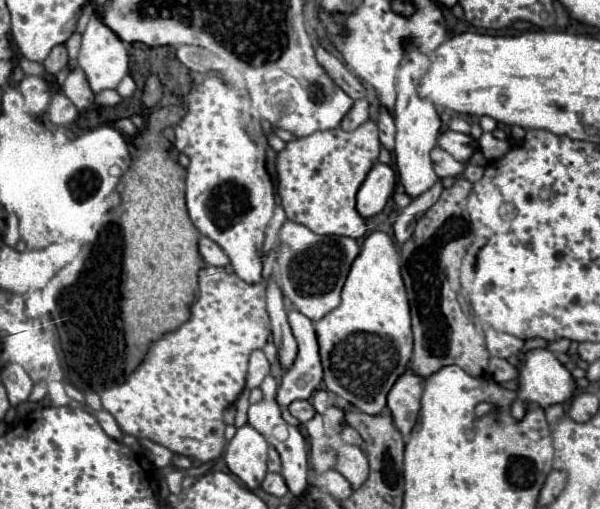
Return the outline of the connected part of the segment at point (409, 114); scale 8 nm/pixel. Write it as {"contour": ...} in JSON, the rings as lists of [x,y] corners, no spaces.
{"contour":[[[404,43],[404,61],[402,61],[402,73],[400,73],[400,95],[396,97],[396,105],[394,105],[394,121],[396,121],[396,167],[398,167],[398,175],[400,181],[406,189],[408,195],[418,197],[424,191],[428,191],[434,183],[436,183],[436,173],[432,169],[432,161],[430,161],[430,149],[438,143],[438,135],[440,135],[440,115],[436,111],[436,105],[430,99],[424,99],[418,95],[416,87],[420,85],[422,77],[428,73],[430,61],[428,55],[420,53],[412,43]]]}

